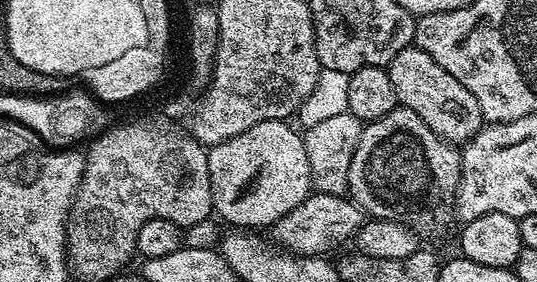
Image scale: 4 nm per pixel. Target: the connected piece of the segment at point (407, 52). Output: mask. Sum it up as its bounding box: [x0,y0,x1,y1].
[387,46,485,145]

